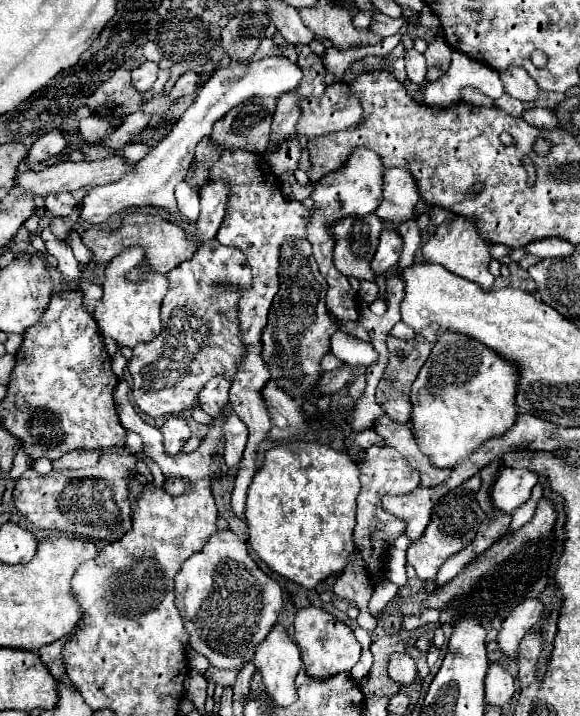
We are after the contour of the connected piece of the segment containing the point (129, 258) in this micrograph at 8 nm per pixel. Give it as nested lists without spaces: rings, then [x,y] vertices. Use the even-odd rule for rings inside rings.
[[[127,248],[117,254],[105,268],[103,282],[103,298],[95,304],[93,316],[107,338],[113,338],[119,346],[137,346],[139,342],[151,342],[161,332],[159,306],[165,296],[167,278],[159,272],[153,272],[145,266],[145,250],[143,248]],[[133,268],[143,270],[143,278],[139,282],[127,280],[127,274]]]

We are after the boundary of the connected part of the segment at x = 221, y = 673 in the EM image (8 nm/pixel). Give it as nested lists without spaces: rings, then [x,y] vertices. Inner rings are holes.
[[[209,666],[203,676],[209,682],[217,684],[217,686],[233,686],[235,684],[235,676],[237,676],[237,670],[217,670],[217,668]]]

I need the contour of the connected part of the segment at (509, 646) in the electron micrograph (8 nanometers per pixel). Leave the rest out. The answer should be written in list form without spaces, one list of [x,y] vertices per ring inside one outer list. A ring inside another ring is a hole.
[[[527,598],[521,604],[517,604],[507,618],[503,620],[503,626],[499,630],[499,648],[503,650],[505,656],[515,658],[519,652],[519,642],[521,638],[541,622],[545,614],[545,606],[539,598]]]

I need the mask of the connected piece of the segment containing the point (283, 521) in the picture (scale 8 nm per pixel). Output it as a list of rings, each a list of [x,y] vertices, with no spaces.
[[[319,442],[275,446],[265,454],[247,490],[249,544],[273,572],[303,588],[315,588],[331,574],[341,572],[355,550],[353,528],[359,492],[359,468],[349,454]]]

